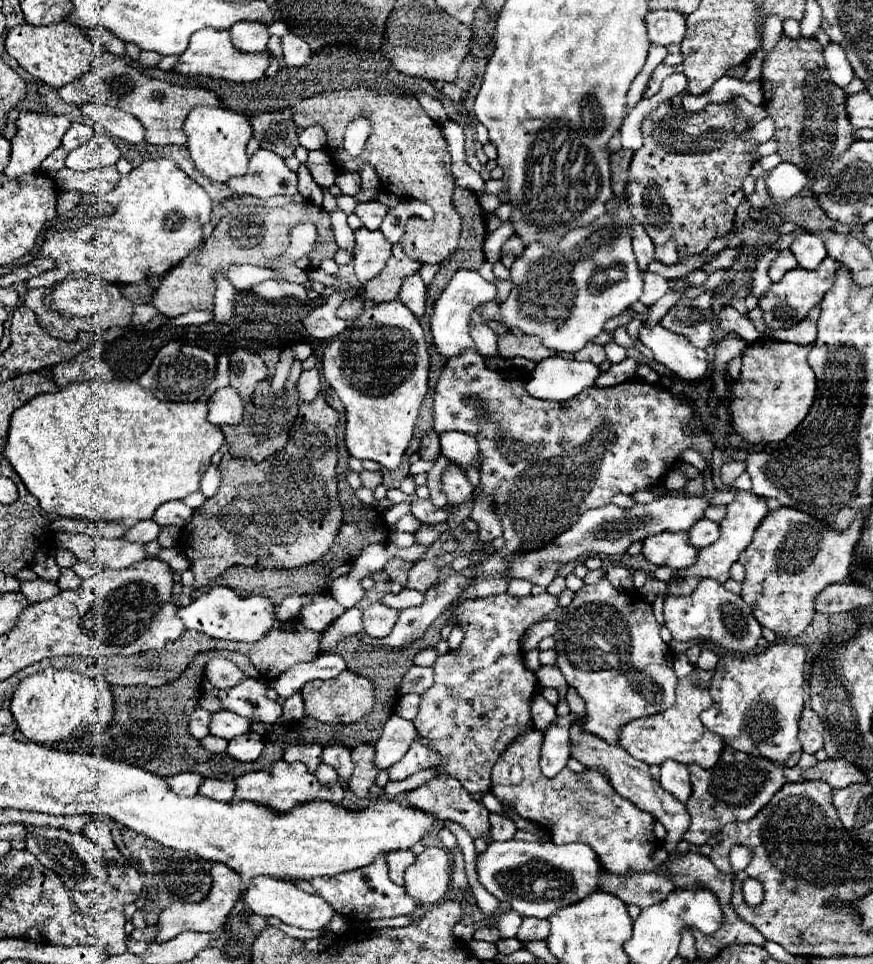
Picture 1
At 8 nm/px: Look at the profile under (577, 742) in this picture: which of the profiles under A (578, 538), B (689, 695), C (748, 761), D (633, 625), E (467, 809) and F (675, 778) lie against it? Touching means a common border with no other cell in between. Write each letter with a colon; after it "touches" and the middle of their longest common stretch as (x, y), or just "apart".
A: apart
B: touches (632, 755)
C: touches (690, 820)
D: touches (595, 734)
E: apart
F: touches (670, 794)

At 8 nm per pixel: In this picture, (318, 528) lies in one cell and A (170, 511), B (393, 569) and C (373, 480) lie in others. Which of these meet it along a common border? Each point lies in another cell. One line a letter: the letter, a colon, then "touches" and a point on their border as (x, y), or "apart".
A: touches (189, 520)
B: apart
C: apart

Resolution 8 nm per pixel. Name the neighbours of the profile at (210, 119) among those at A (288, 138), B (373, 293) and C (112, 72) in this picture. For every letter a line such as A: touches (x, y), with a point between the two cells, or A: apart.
A: touches (250, 126)
B: apart
C: touches (187, 116)

